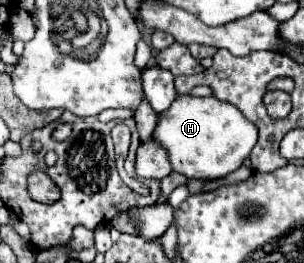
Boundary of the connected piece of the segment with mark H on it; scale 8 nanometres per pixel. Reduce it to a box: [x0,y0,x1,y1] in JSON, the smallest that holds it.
[153,96,257,180]

